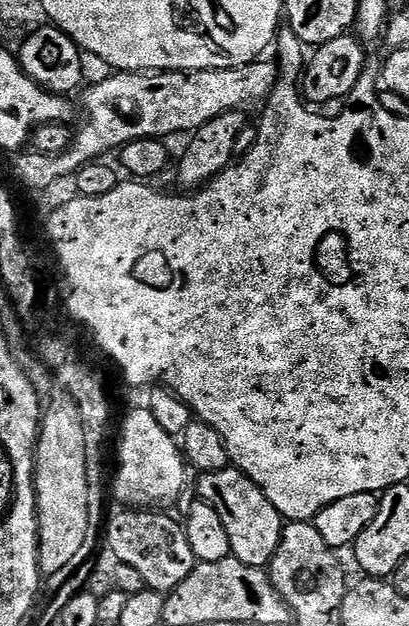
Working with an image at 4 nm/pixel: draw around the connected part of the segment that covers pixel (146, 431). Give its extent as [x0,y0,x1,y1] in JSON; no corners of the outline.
[115,407,185,506]

